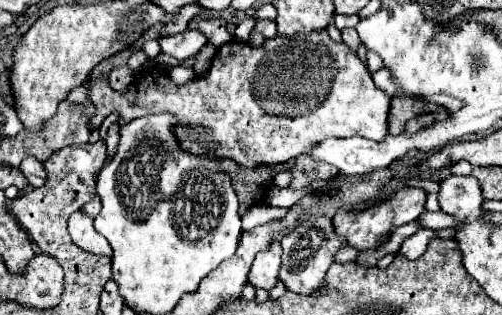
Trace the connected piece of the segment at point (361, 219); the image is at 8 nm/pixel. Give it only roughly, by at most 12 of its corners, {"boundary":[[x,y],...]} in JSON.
{"boundary":[[395,191],[359,213],[337,211],[335,233],[357,251],[375,251],[423,213],[427,193]]}

